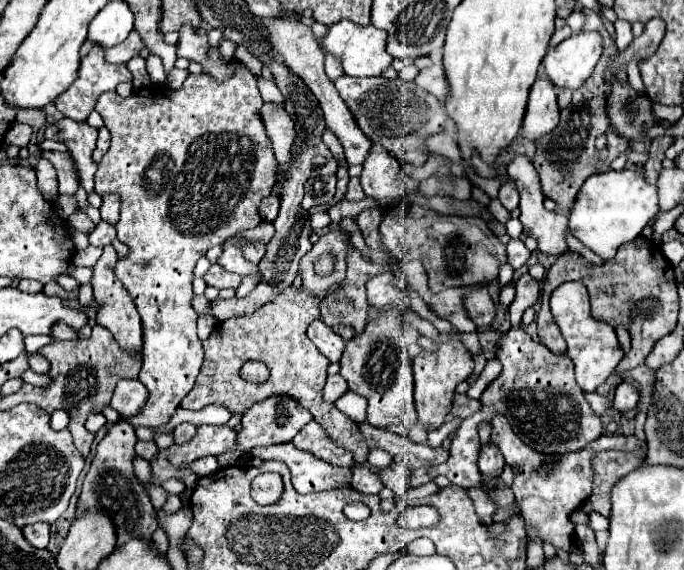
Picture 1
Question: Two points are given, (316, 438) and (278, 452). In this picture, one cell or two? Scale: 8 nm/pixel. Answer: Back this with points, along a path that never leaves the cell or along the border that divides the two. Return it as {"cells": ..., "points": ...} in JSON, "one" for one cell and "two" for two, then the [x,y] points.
{"cells":"two","points":[[292,442],[298,449],[310,452],[312,455],[328,463],[338,467],[352,468]]}

